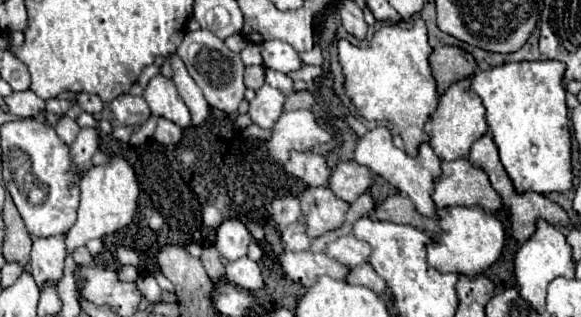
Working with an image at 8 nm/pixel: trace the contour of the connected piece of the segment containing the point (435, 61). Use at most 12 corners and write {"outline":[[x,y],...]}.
{"outline":[[436,46],[430,68],[442,94],[472,76],[472,54],[456,46]]}

